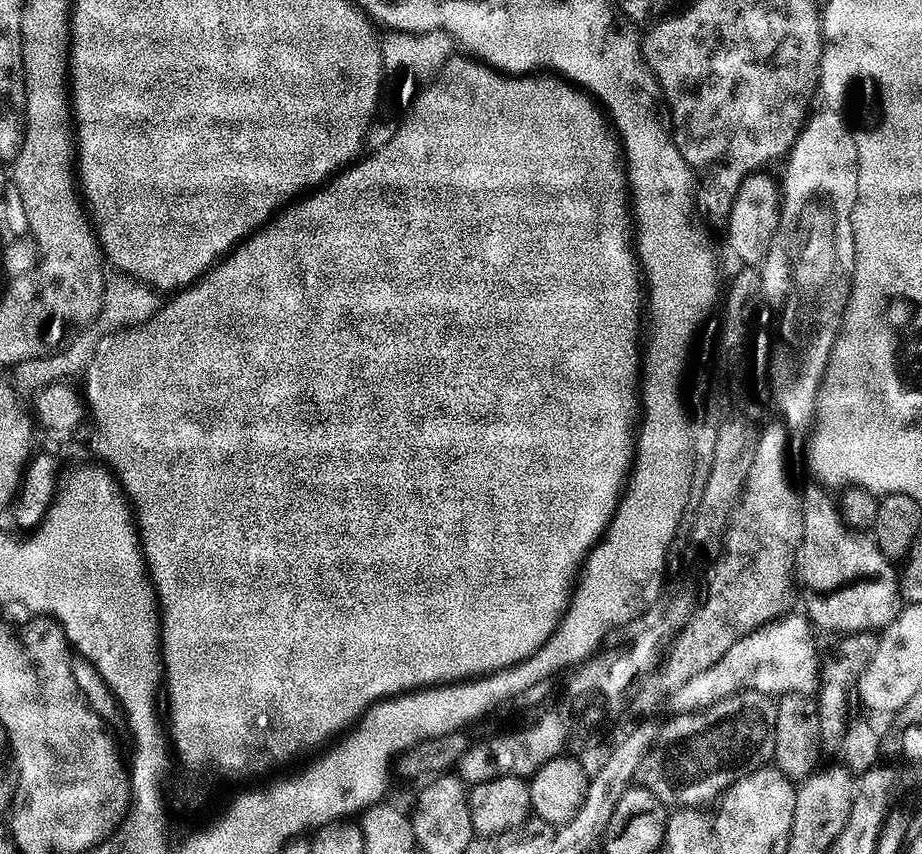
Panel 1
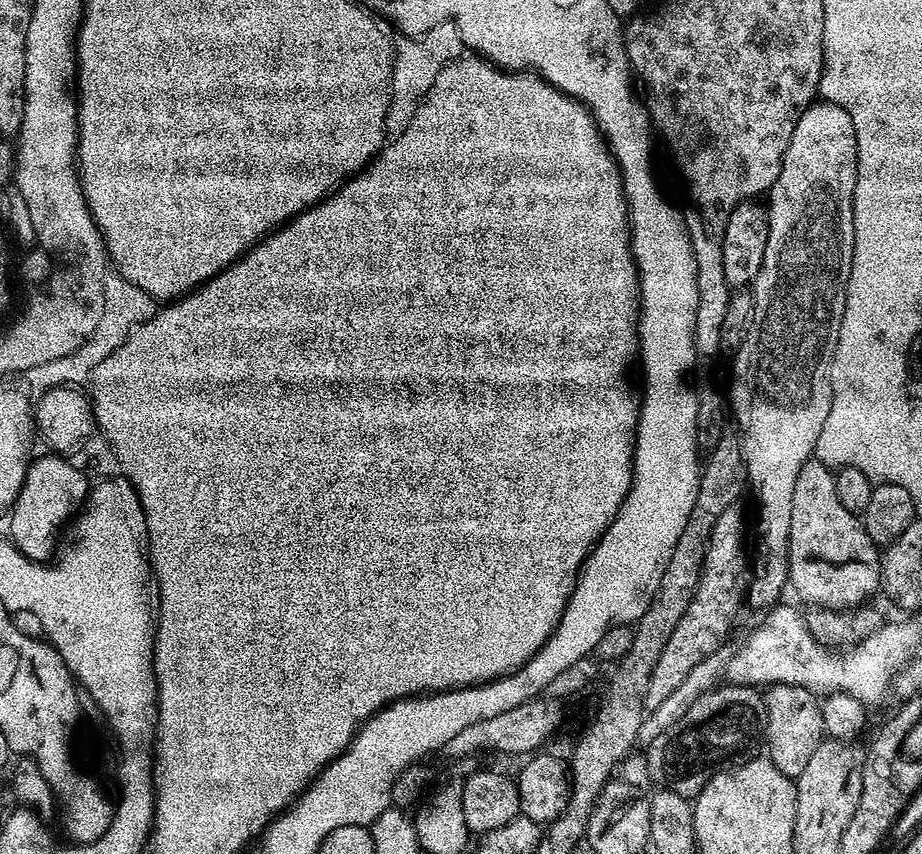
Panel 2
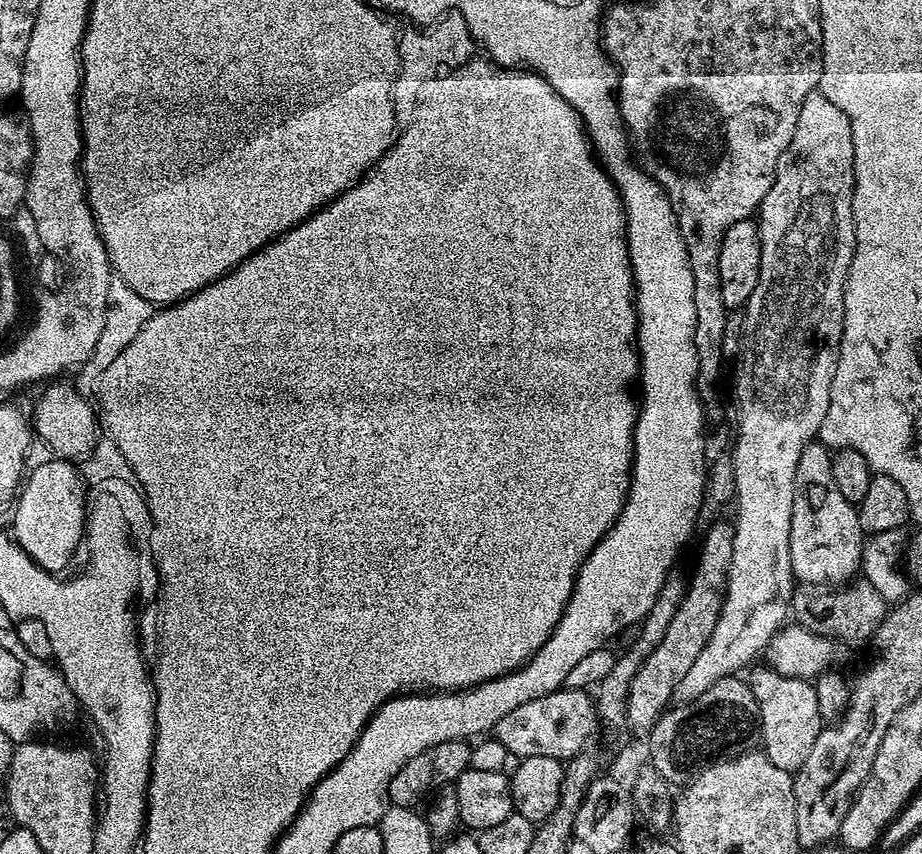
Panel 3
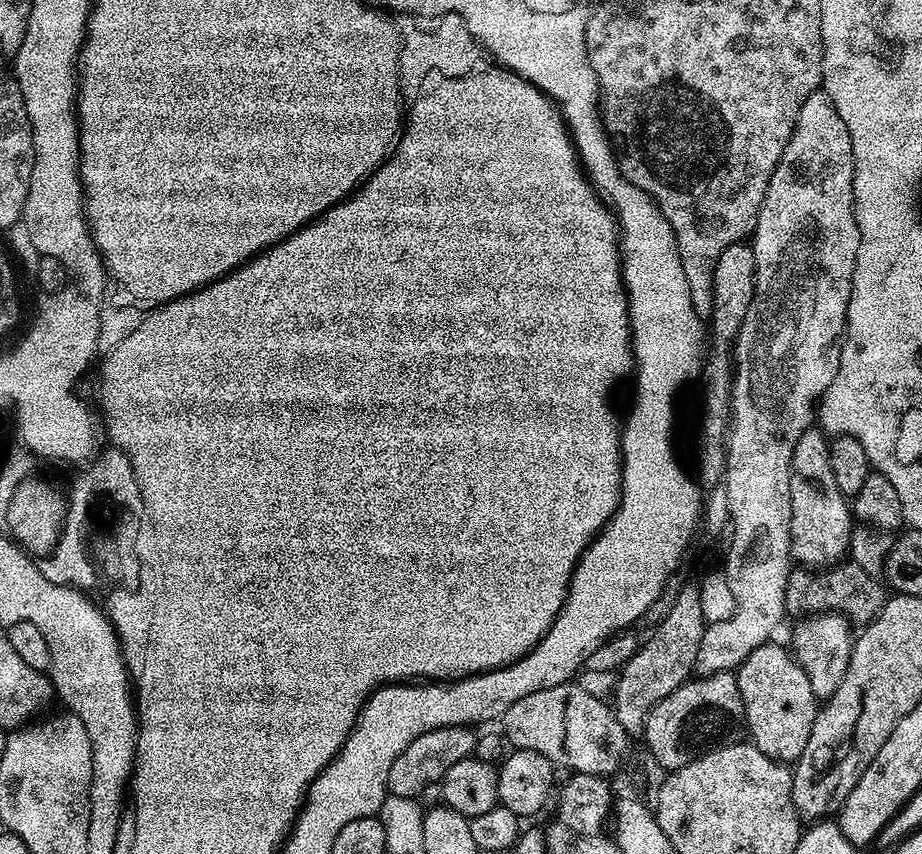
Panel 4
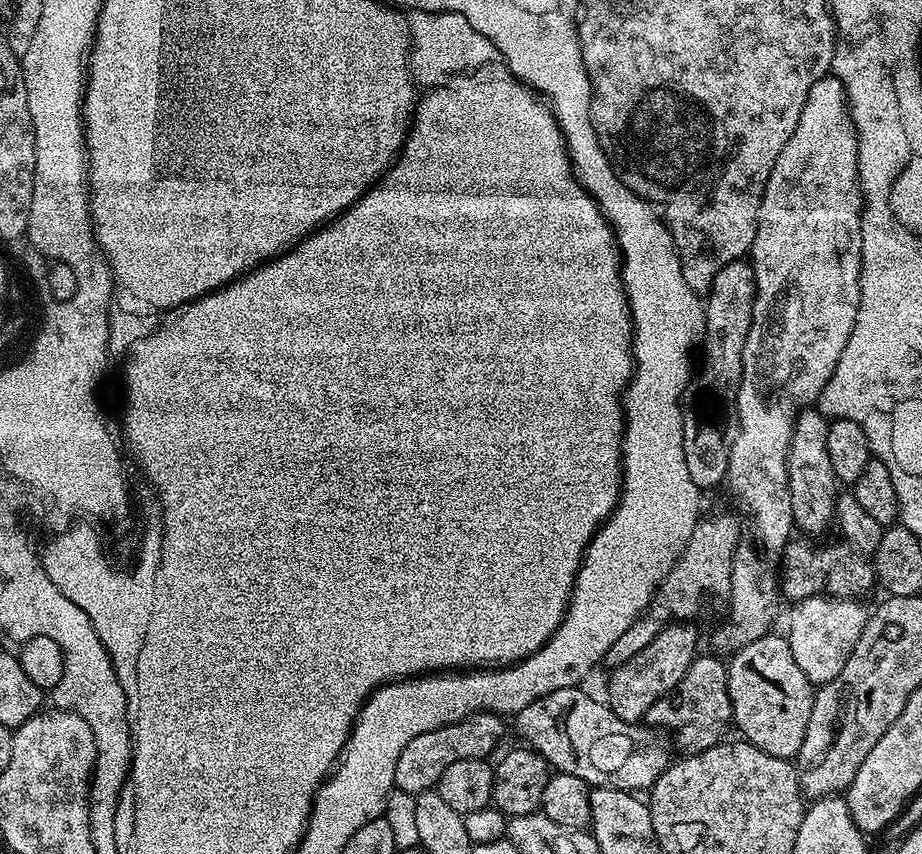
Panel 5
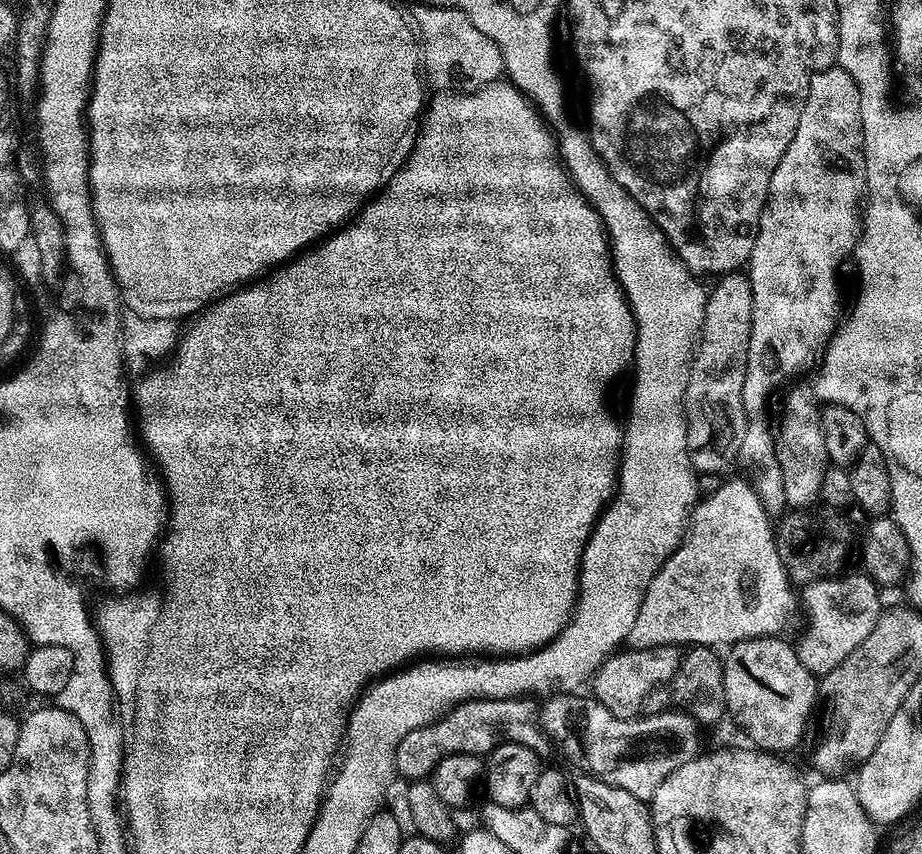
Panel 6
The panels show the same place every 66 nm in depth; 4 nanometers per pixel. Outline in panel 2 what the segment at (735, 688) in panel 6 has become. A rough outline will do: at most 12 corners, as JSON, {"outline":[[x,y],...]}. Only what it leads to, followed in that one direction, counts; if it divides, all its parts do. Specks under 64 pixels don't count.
{"outline":[[771,685],[767,759],[798,777],[825,739],[821,701]]}

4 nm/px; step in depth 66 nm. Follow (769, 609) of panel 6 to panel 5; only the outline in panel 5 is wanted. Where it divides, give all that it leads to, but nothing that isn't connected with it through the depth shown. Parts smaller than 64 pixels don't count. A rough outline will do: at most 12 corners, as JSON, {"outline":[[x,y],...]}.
{"outline":[[734,517],[701,519],[654,602],[606,650],[609,669],[727,593]]}

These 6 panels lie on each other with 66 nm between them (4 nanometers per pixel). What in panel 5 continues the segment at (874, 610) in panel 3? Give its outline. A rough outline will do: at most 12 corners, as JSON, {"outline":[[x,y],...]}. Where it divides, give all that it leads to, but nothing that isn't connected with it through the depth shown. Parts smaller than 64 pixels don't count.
{"outline":[[789,539],[778,588],[788,602],[864,598],[877,583],[848,543]]}

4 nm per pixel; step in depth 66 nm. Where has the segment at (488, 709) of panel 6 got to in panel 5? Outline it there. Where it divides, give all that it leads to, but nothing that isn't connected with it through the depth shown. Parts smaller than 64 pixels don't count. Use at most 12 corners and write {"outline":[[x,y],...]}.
{"outline":[[476,712],[418,734],[394,785],[435,789],[446,766],[491,757],[503,715]]}

